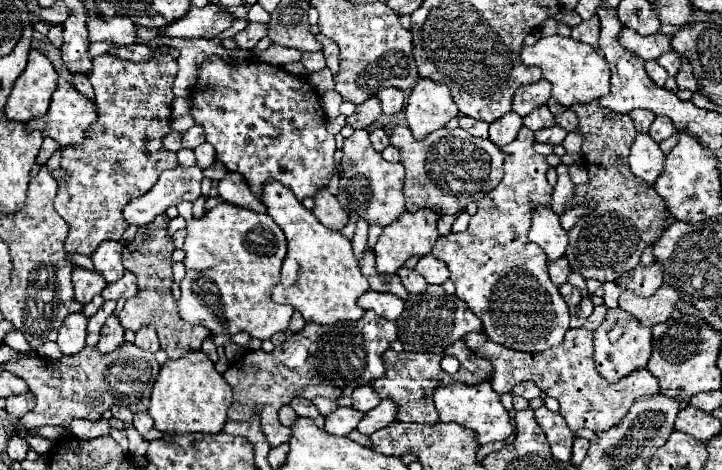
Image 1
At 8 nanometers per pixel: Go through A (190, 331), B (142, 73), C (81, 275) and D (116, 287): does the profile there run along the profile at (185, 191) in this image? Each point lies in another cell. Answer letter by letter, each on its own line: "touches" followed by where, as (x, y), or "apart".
A: touches (151, 221)
B: touches (143, 194)
C: apart
D: apart

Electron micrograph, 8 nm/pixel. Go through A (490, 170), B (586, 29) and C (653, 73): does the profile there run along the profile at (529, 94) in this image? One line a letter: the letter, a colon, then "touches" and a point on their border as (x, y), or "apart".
A: apart
B: apart
C: apart

